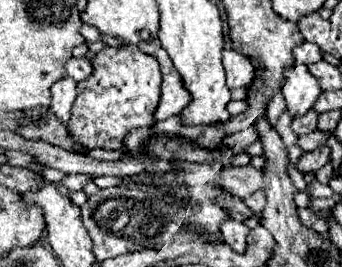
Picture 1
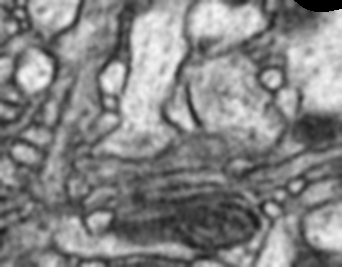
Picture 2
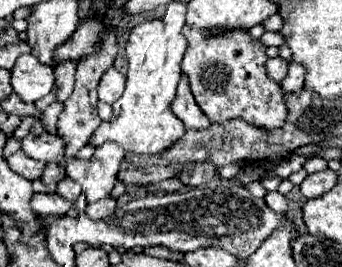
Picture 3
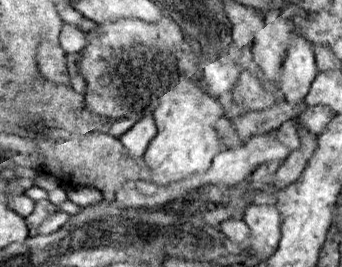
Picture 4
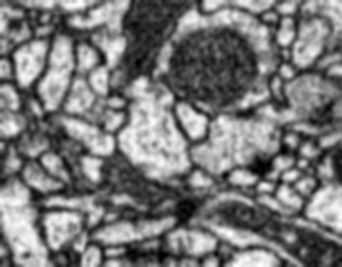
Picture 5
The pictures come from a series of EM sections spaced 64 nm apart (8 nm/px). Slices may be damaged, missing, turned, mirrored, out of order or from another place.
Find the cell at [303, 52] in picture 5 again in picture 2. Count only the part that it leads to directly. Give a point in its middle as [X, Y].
[286, 99]

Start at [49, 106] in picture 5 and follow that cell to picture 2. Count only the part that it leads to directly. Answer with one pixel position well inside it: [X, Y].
[52, 7]

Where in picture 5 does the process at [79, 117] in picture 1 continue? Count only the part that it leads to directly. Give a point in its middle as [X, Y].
[222, 62]

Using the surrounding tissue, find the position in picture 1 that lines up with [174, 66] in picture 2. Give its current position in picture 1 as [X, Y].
[175, 56]

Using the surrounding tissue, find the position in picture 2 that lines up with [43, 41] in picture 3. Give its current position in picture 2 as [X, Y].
[46, 31]

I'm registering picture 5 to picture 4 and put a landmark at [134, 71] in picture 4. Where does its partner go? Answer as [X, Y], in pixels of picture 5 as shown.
[221, 65]

